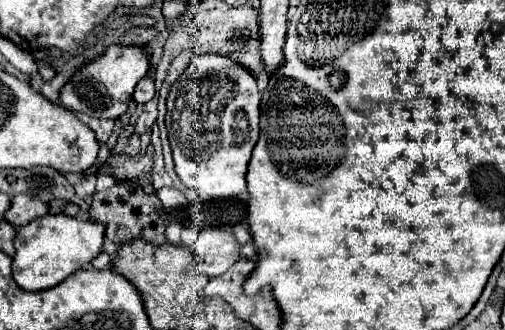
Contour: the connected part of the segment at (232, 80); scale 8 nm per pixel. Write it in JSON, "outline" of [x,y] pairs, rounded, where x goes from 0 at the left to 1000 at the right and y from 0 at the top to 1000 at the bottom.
{"outline":[[[396,164],[384,170],[368,218],[341,255],[333,285],[333,345],[329,388],[345,467],[352,539],[380,576],[392,582],[400,606],[440,606],[440,600],[493,603],[487,558],[487,515],[499,448],[511,424],[511,358],[515,358],[515,279],[507,236],[495,230],[475,194],[463,194],[451,170]]]}

